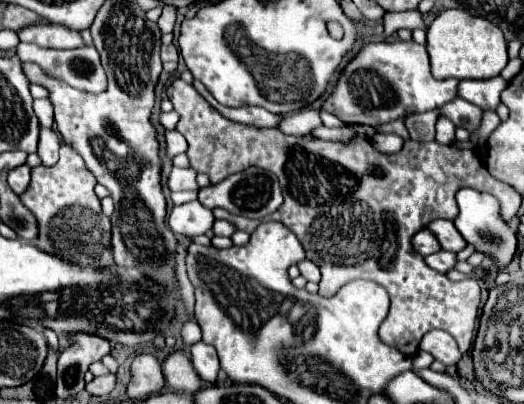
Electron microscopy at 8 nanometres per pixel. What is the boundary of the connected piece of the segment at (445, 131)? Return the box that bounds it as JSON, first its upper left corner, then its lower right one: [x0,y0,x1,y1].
[436,116,456,144]

